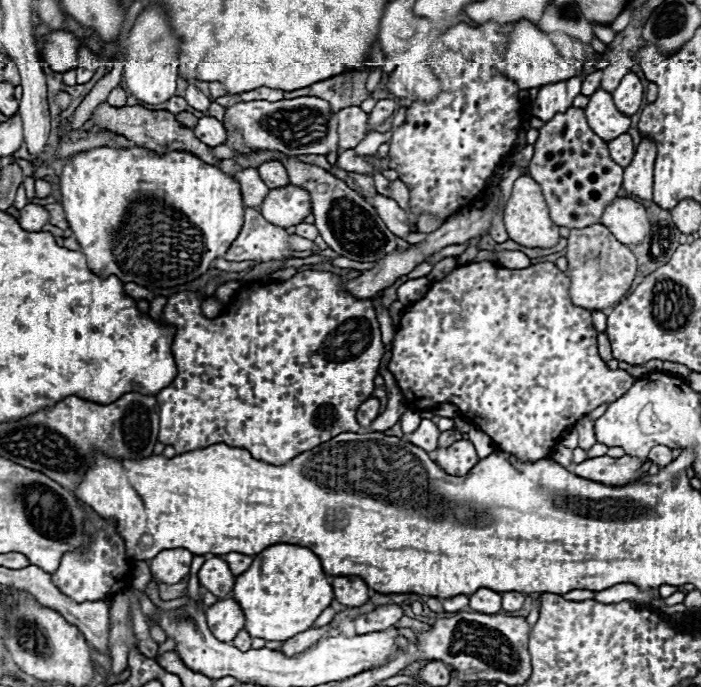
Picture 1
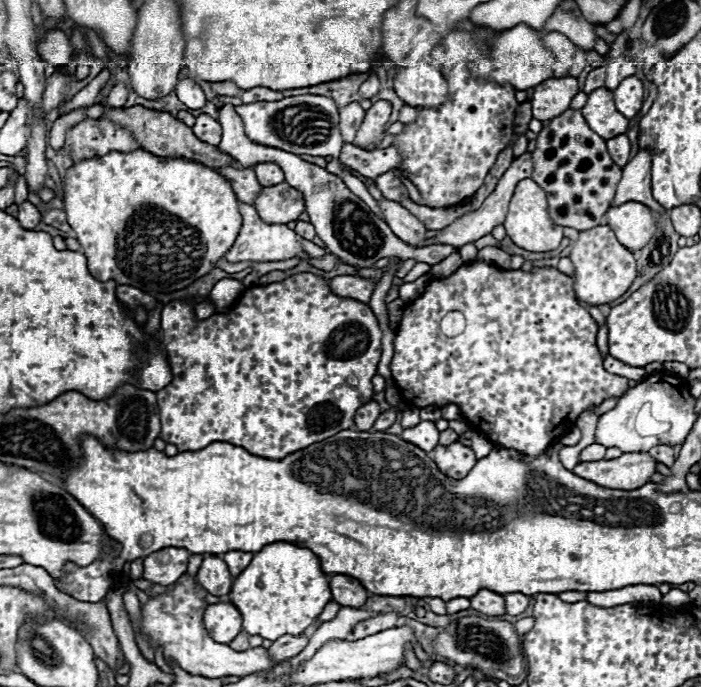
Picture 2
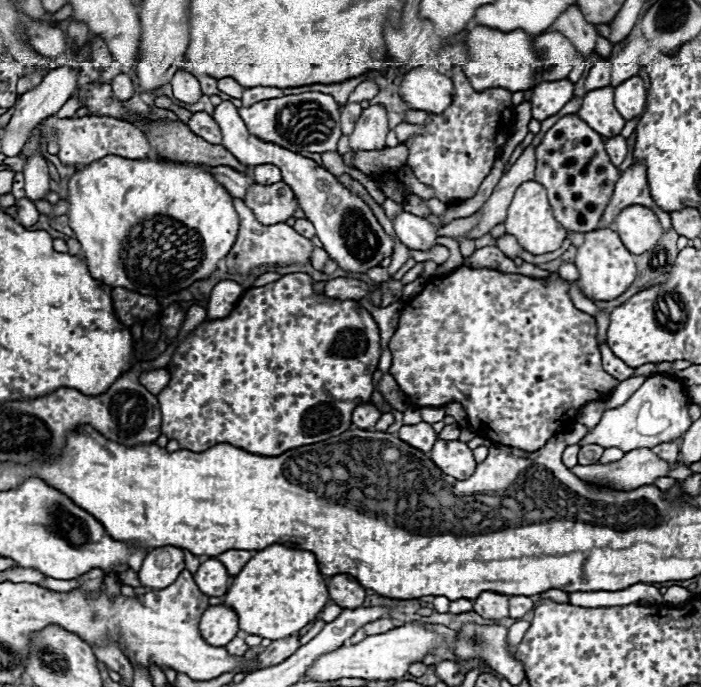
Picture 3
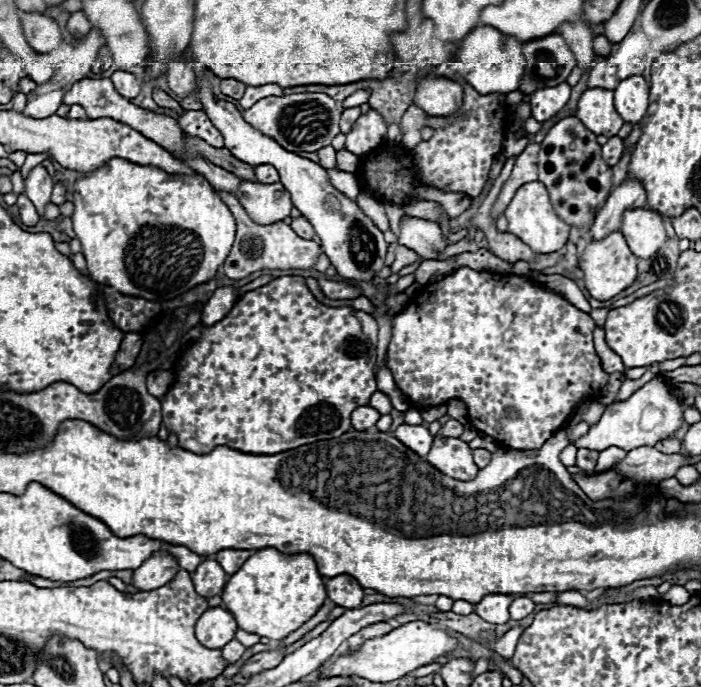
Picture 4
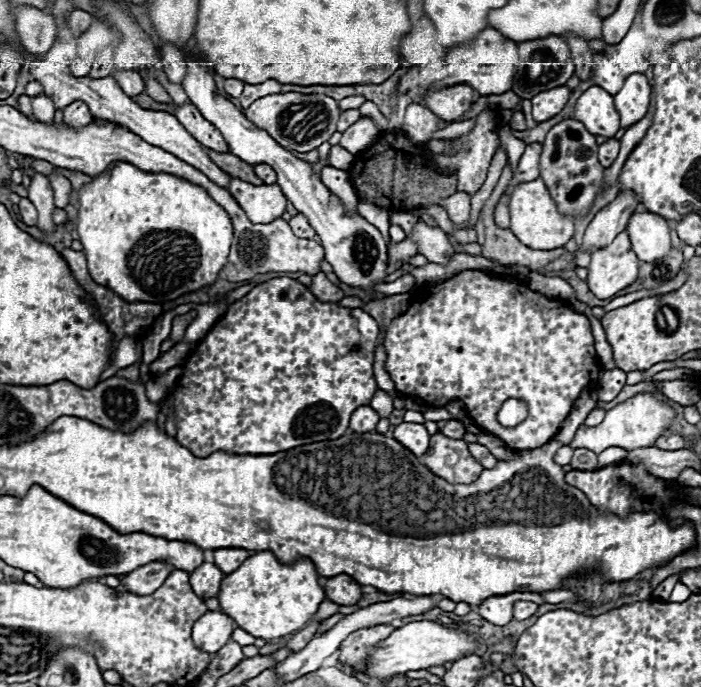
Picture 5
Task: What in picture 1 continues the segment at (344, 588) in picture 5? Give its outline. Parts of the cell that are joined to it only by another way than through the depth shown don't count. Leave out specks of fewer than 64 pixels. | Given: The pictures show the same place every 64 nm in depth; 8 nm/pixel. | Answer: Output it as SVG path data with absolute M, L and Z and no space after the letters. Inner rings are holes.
M336 576L332 580L332 588L334 588L336 600L350 608L360 608L370 598L370 590L366 582L358 576Z

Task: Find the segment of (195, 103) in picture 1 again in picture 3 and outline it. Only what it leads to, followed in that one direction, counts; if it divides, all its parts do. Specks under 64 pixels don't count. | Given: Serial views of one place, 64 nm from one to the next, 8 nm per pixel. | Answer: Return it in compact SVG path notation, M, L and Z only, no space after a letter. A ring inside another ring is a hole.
M178 70L172 78L172 90L174 90L174 98L184 102L184 104L196 104L202 96L202 90L200 90L200 84L198 80L184 72L184 70Z

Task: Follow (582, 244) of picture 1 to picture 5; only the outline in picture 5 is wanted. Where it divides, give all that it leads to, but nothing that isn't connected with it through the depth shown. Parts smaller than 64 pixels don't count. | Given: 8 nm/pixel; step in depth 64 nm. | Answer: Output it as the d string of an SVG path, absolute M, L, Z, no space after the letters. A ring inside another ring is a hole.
M620 232L612 244L590 252L588 286L600 300L628 288L638 278L638 258L630 248L630 238Z

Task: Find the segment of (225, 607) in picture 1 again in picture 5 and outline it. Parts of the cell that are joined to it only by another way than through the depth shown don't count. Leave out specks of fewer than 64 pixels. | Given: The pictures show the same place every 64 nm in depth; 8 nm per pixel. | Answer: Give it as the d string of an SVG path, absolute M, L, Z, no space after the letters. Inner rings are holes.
M206 612L194 622L192 640L200 650L214 654L218 652L218 648L222 648L222 644L230 640L234 628L234 620L230 620L230 616L226 616L224 612Z

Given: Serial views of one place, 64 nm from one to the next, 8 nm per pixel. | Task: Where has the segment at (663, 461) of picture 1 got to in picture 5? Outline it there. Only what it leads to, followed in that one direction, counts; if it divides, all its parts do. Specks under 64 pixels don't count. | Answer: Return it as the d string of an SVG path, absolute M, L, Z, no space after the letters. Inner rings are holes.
M666 434L656 440L656 446L662 450L680 450L684 448L684 438L680 434Z

